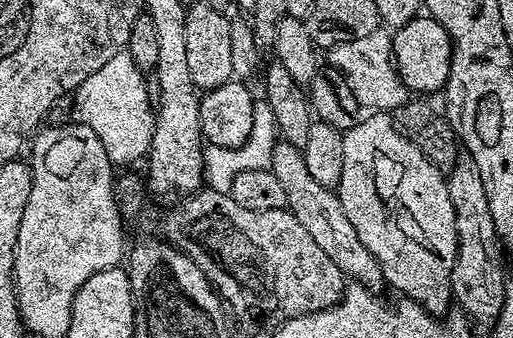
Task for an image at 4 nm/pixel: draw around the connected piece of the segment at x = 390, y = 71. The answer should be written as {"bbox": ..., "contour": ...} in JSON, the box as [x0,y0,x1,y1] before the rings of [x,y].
{"bbox":[327,29,411,113],"contour":[[[378,29],[365,37],[332,47],[327,51],[327,57],[328,66],[341,71],[346,78],[361,109],[373,113],[392,113],[410,102],[411,92],[397,71],[397,63],[393,59],[393,41],[388,30]]]}

